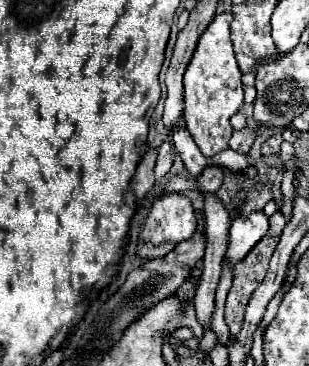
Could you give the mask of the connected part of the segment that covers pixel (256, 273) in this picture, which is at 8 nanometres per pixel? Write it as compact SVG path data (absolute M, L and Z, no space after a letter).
M276 211L270 217L268 233L254 245L254 249L244 257L244 261L236 265L236 275L226 299L226 315L224 315L232 335L238 335L242 329L246 305L254 289L260 285L260 281L268 271L268 261L280 241L280 233L284 231L284 225L286 225L286 217L280 211Z

